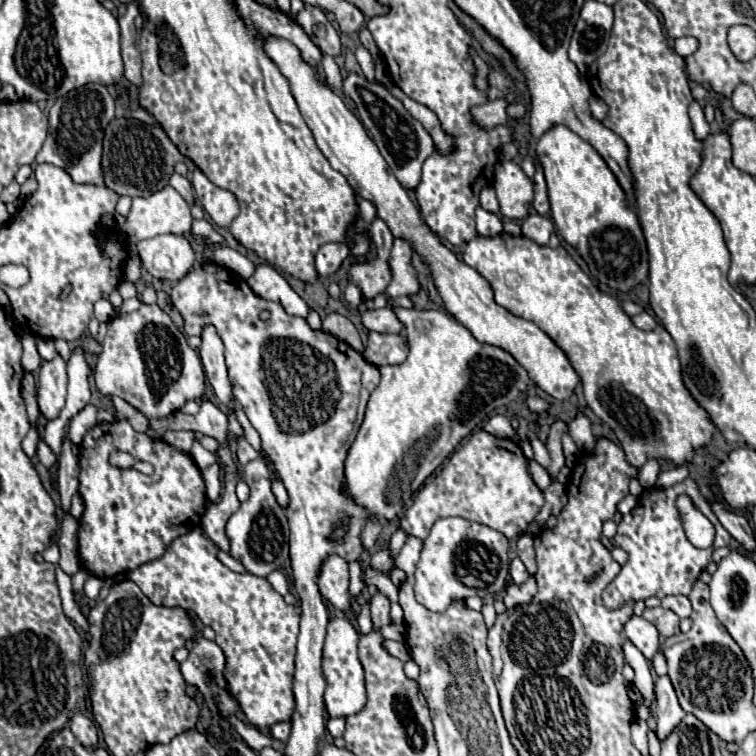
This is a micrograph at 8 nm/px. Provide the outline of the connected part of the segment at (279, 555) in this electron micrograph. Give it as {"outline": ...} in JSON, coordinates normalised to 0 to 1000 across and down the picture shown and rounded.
{"outline":[[[344,606],[321,618],[321,635],[331,646],[331,659],[317,667],[317,675],[312,675],[299,693],[299,706],[304,712],[304,735],[317,741],[331,759],[354,762],[360,754],[370,751],[381,738],[384,701],[378,675],[365,664],[360,651],[357,622]]]}

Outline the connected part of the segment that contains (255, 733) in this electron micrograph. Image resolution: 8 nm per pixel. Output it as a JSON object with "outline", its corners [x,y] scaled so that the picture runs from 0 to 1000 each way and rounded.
{"outline":[[[311,947],[302,950],[302,955],[304,959],[311,962],[311,966],[328,984],[328,987],[340,995],[352,987],[360,988],[360,984],[362,984],[362,979],[358,978],[354,972],[348,971],[339,962],[325,960]]]}

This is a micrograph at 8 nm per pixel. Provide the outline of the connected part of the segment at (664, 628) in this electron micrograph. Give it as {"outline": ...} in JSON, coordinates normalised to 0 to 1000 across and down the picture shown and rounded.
{"outline":[[[854,804],[852,807],[852,812],[849,812],[854,820],[860,820],[868,831],[870,831],[870,836],[876,839],[876,841],[889,841],[889,839],[894,839],[894,836],[899,836],[897,833],[897,823],[899,823],[899,817],[889,810],[889,807],[881,807],[881,804]]]}

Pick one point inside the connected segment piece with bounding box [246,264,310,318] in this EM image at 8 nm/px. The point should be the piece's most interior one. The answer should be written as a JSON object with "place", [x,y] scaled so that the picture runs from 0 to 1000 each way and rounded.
{"place":[353,373]}

